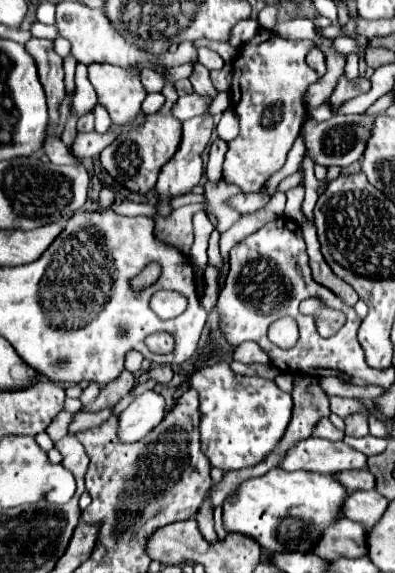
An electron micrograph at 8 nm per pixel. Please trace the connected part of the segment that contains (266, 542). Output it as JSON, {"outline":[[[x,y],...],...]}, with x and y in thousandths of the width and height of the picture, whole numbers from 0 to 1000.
{"outline":[[[686,818],[666,832],[615,839],[565,874],[565,913],[575,930],[641,937],[671,962],[772,962],[792,955],[818,923],[858,902],[878,857],[838,829]]]}

